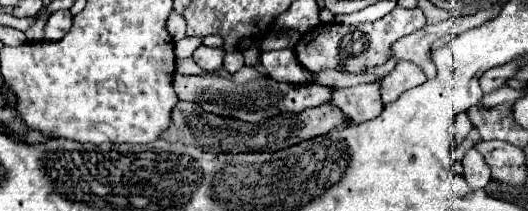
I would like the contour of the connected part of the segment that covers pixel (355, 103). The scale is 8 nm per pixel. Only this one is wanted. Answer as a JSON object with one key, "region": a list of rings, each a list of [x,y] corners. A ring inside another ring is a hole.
{"region":[[[363,83],[357,87],[331,87],[329,103],[351,123],[363,123],[381,113],[381,85]]]}

